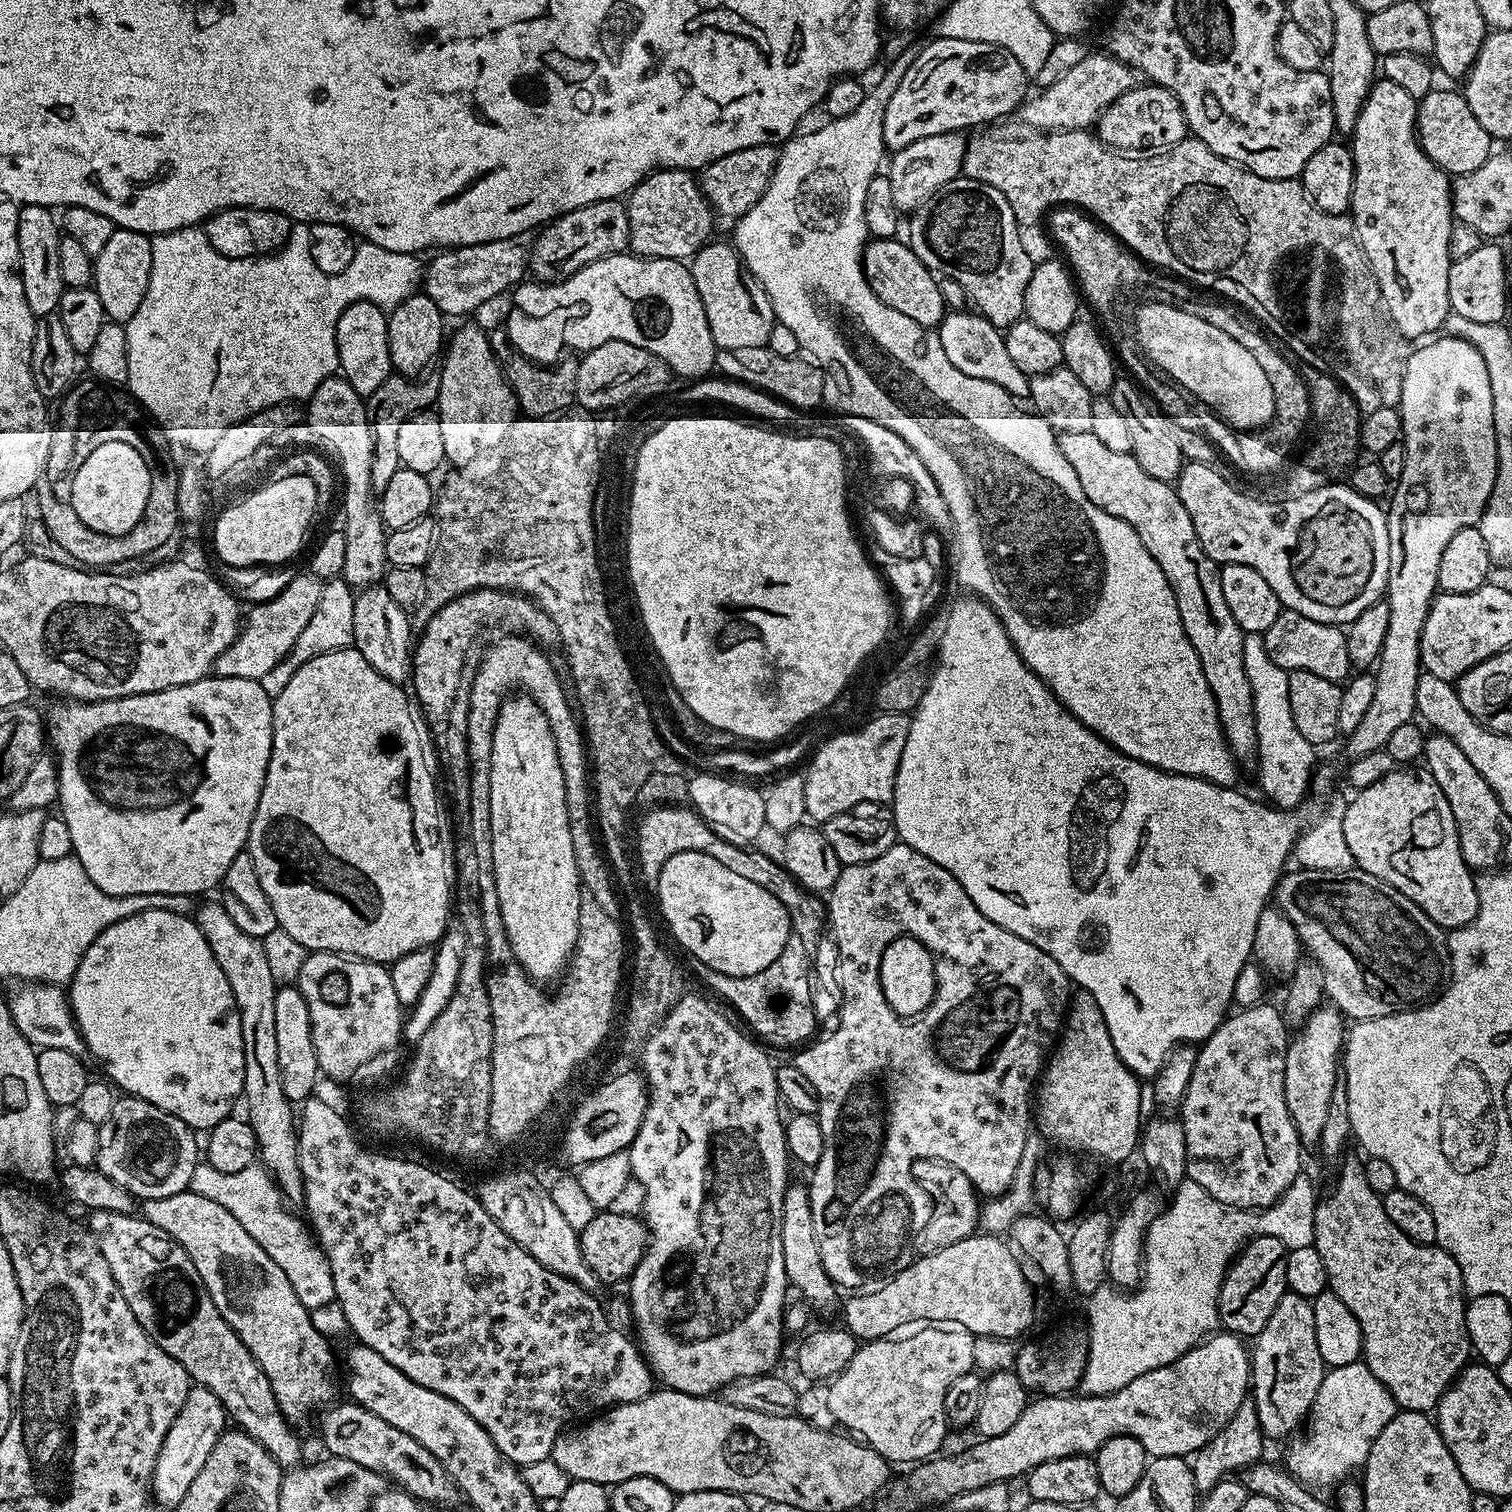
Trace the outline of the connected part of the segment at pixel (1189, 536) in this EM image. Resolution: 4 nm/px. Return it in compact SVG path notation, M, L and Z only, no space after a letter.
M1092 431L1083 432L1082 434L1065 432L1059 437L1059 442L1062 454L1066 454L1066 462L1070 462L1070 466L1074 466L1074 474L1078 474L1078 482L1082 482L1082 490L1086 490L1086 498L1090 498L1090 502L1094 502L1094 506L1098 506L1098 510L1102 510L1114 518L1122 518L1122 522L1126 522L1126 526L1130 526L1134 530L1134 534L1138 534L1138 538L1142 538L1142 546L1146 546L1150 558L1154 558L1154 562L1158 562L1158 566L1162 570L1162 574L1166 578L1166 582L1176 599L1178 614L1182 618L1182 630L1186 630L1186 638L1190 638L1190 646L1194 646L1194 650L1202 662L1202 674L1210 686L1213 698L1216 699L1220 729L1224 732L1224 740L1228 743L1229 748L1232 749L1232 755L1236 757L1237 761L1244 762L1247 756L1250 756L1250 758L1255 757L1257 755L1256 743L1258 742L1258 736L1255 733L1254 698L1251 694L1250 679L1246 676L1245 663L1243 661L1243 638L1245 632L1240 629L1238 622L1234 622L1234 614L1230 614L1230 606L1226 606L1226 597L1222 594L1220 568L1216 561L1209 558L1206 550L1202 550L1202 542L1198 542L1198 534L1194 530L1194 522L1190 522L1190 514L1186 514L1186 506L1182 506L1182 498L1177 494L1175 487L1169 481L1159 480L1150 474L1146 474L1146 470L1142 470L1142 466L1138 466L1138 462L1132 457L1131 452L1119 452L1118 450L1108 449L1100 439L1094 438Z

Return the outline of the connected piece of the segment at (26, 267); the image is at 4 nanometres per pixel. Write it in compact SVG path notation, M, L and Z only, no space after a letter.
M26 204L20 210L20 225L18 226L18 250L20 251L20 277L26 294L26 302L30 310L38 318L51 316L60 307L60 295L66 287L60 269L58 250L62 239L58 220L52 217L49 209L41 204Z

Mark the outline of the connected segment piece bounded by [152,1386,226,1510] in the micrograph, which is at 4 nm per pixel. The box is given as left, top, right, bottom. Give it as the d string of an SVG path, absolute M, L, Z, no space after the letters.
M189 1387L186 1402L182 1402L182 1410L174 1418L168 1428L166 1438L162 1442L162 1450L156 1459L152 1475L152 1499L168 1510L174 1510L182 1498L186 1498L186 1490L190 1490L190 1482L198 1478L198 1470L206 1458L210 1458L210 1450L214 1450L214 1442L226 1430L226 1413L222 1402L208 1388Z

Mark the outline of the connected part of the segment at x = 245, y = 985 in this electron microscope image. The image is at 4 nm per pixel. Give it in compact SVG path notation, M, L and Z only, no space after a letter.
M200 904L195 909L194 919L197 926L202 930L202 934L208 943L208 949L214 954L218 966L222 966L222 974L226 974L226 982L230 982L230 990L234 994L236 1009L240 1011L242 1050L246 1058L242 1100L243 1103L248 1103L246 1119L256 1135L259 1159L264 1167L272 1173L276 1183L280 1185L285 1201L303 1201L304 1175L300 1169L300 1155L296 1152L298 1126L294 1121L294 1104L293 1101L286 1098L286 1094L282 1090L281 1075L278 1074L278 1041L276 1041L274 1035L274 998L278 986L274 982L274 974L270 974L270 962L266 958L264 941L253 936L247 927L239 928L236 925L235 918L220 904Z

